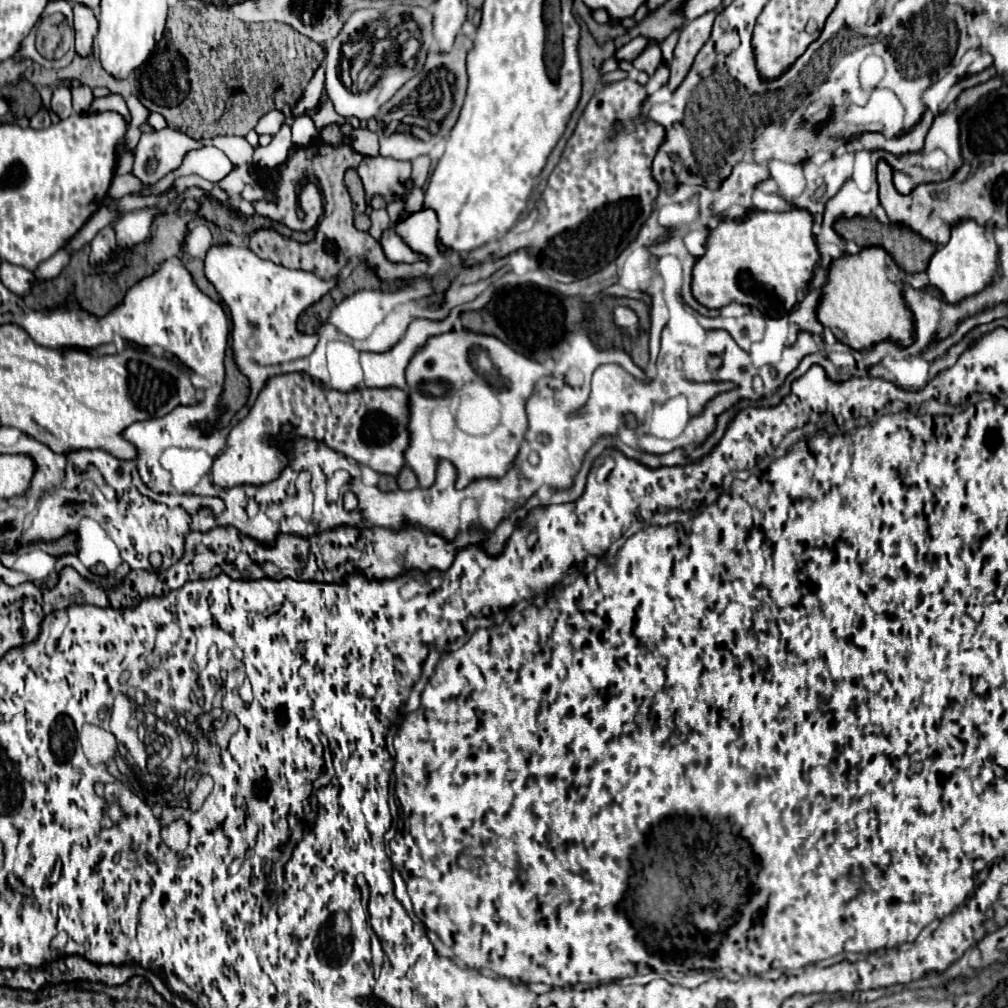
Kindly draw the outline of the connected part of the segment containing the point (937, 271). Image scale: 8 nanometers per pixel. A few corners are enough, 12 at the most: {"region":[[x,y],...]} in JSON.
{"region":[[964,219],[926,273],[948,303],[982,291],[998,245]]}

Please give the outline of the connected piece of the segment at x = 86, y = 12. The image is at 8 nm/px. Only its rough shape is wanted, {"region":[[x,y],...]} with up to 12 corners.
{"region":[[74,3],[76,53],[88,55],[98,21],[86,5]]}

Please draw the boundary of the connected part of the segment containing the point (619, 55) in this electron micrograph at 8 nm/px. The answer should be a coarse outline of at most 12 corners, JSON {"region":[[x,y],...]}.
{"region":[[636,37],[616,51],[618,61],[634,61],[648,45],[646,37]]}

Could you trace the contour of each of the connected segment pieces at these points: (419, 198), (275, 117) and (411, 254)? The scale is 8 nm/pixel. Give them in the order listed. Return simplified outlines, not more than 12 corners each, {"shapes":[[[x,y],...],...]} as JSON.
{"shapes":[[[410,189],[406,195],[406,213],[420,209],[424,203],[424,191]],[[266,113],[256,133],[274,135],[280,131],[282,113]],[[392,229],[382,235],[382,249],[390,261],[412,263],[426,259],[408,249]]]}

